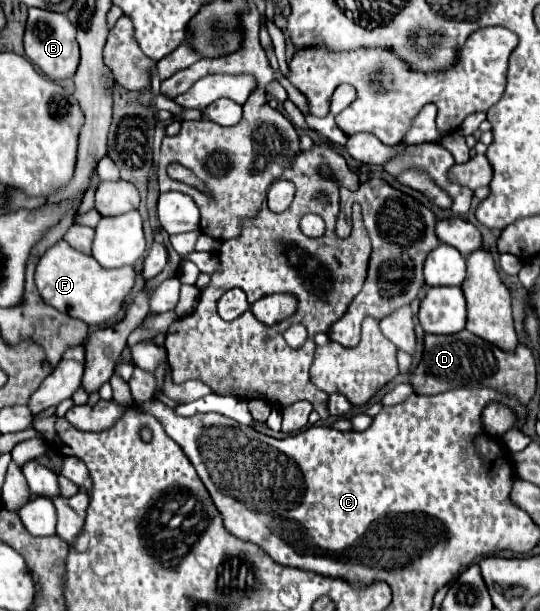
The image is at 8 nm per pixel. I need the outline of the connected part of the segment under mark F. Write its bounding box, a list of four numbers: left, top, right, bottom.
[34,240,136,326]

